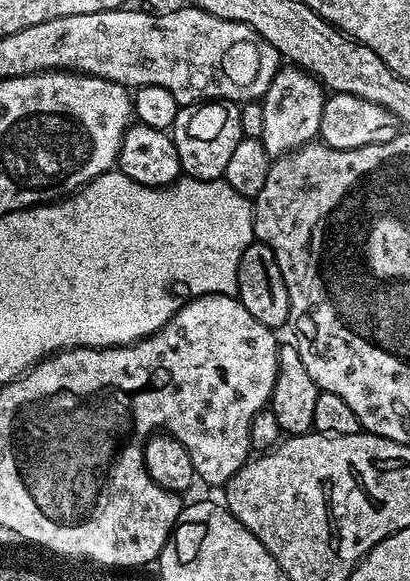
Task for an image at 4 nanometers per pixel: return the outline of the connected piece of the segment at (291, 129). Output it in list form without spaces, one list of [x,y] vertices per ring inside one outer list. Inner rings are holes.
[[[293,65],[279,66],[276,77],[272,77],[272,85],[268,85],[260,100],[264,109],[264,133],[261,141],[268,154],[271,157],[287,155],[306,143],[315,142],[319,138],[320,117],[324,113],[327,98],[322,84],[309,71]]]

